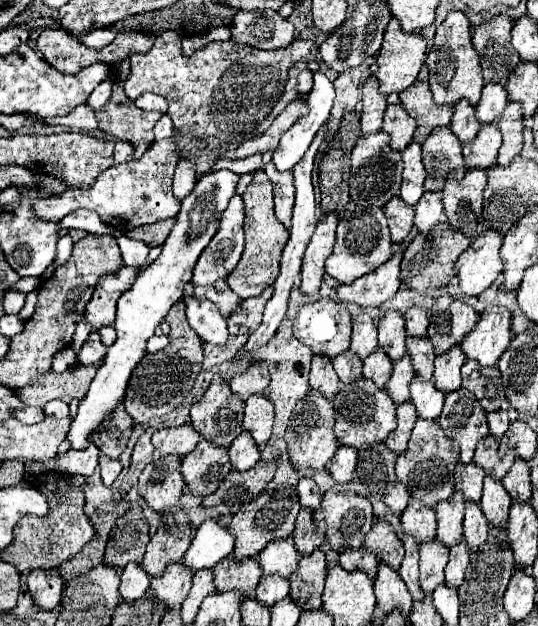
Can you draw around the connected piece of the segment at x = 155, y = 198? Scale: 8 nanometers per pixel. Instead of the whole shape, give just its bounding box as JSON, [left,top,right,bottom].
[32,115,180,231]

